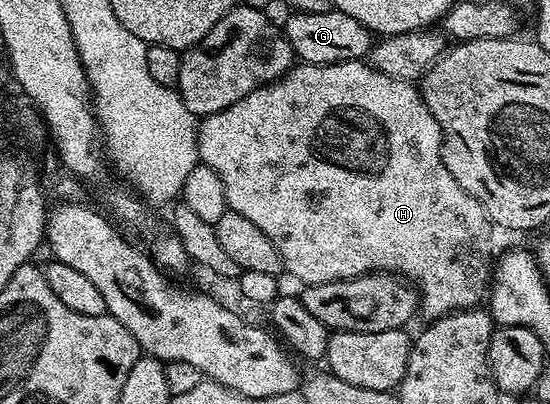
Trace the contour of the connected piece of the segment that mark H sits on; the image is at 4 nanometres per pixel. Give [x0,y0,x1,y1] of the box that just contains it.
[196,59,494,320]

